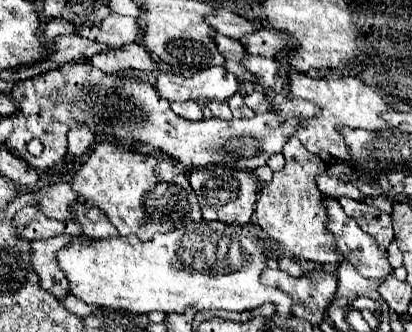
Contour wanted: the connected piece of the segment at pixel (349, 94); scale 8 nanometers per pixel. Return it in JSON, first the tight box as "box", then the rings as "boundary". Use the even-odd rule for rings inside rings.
{"box":[289,72,389,164],"boundary":[[[291,72],[289,74],[289,98],[303,98],[307,102],[313,102],[319,106],[319,114],[305,120],[303,126],[295,130],[295,136],[301,140],[301,144],[317,154],[317,152],[327,152],[337,160],[353,164],[353,156],[349,148],[343,142],[343,136],[339,134],[341,126],[349,128],[363,128],[363,130],[383,130],[387,124],[381,118],[381,112],[389,110],[387,102],[383,102],[381,94],[377,94],[373,88],[365,86],[359,78],[355,76],[337,76],[329,74],[325,78],[311,78],[301,72]]]}

